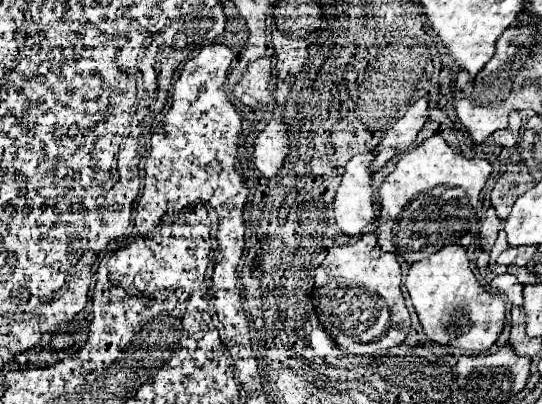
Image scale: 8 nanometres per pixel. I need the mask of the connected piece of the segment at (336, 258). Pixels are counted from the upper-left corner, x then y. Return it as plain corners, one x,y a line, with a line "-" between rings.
366,233
350,245
340,245
340,247
328,249
326,259
318,265
318,269
314,273
314,279
316,279
316,285
328,285
328,279
344,279
344,283
350,281
358,287
364,287
364,291
376,293
380,299
380,307
384,307
384,311
380,311
380,315
376,315
376,319
372,319
372,325
368,329
362,329
362,341
366,341
366,339
370,341
372,337
380,339
378,337
378,335
382,335
380,331
392,331
392,347
396,347
410,333
410,313
404,305
404,297
400,291
400,285
402,285
400,283
402,281
400,263
396,259
396,255
392,255
392,253
384,253
382,257
372,259
370,251
374,245
376,245
376,235

